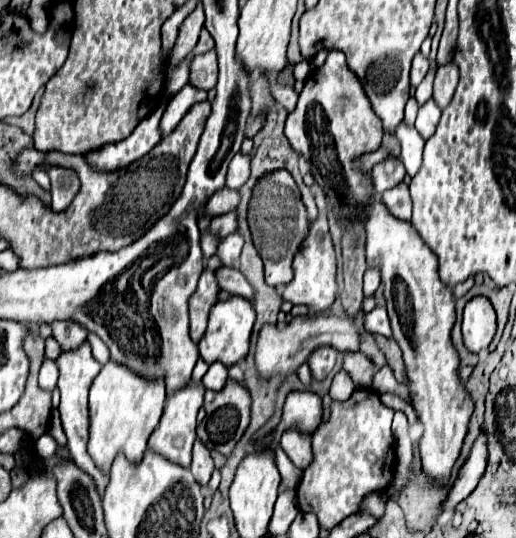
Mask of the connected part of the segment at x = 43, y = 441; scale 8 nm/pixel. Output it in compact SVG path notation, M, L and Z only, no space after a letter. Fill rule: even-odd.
M45 433L40 436L34 443L36 456L46 459L56 453L57 443L50 434Z

